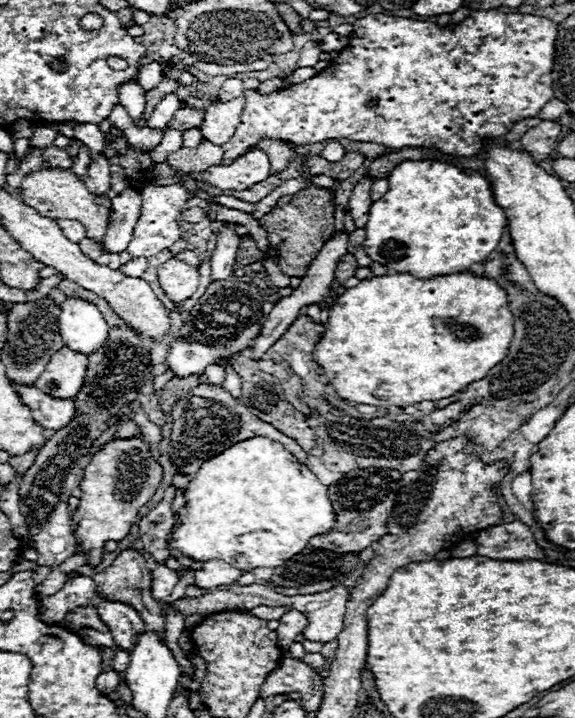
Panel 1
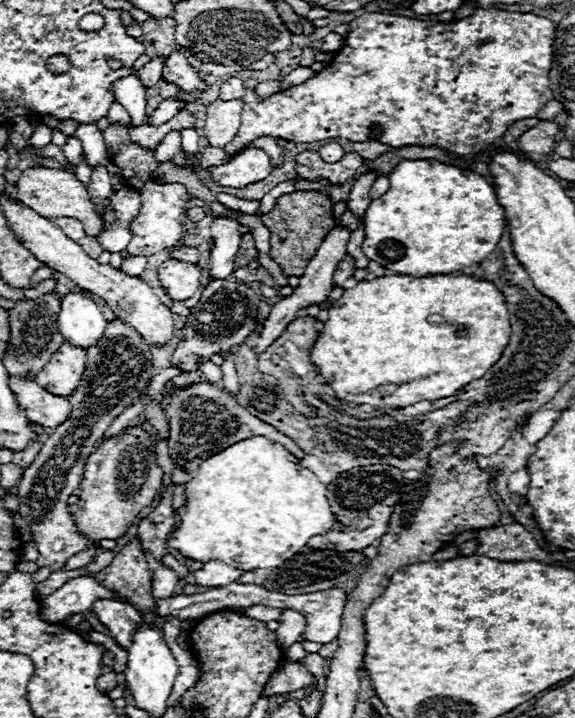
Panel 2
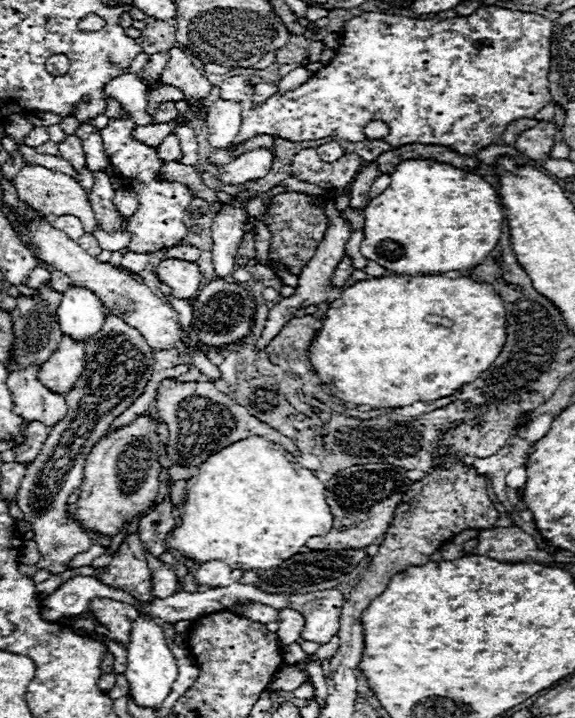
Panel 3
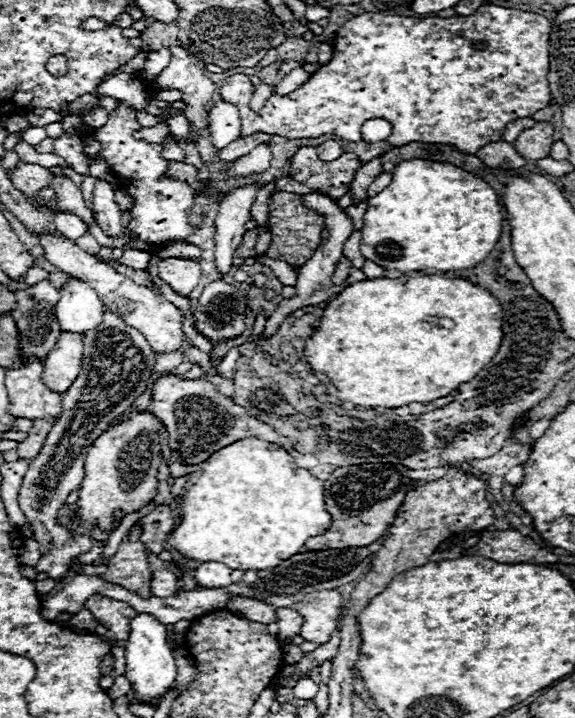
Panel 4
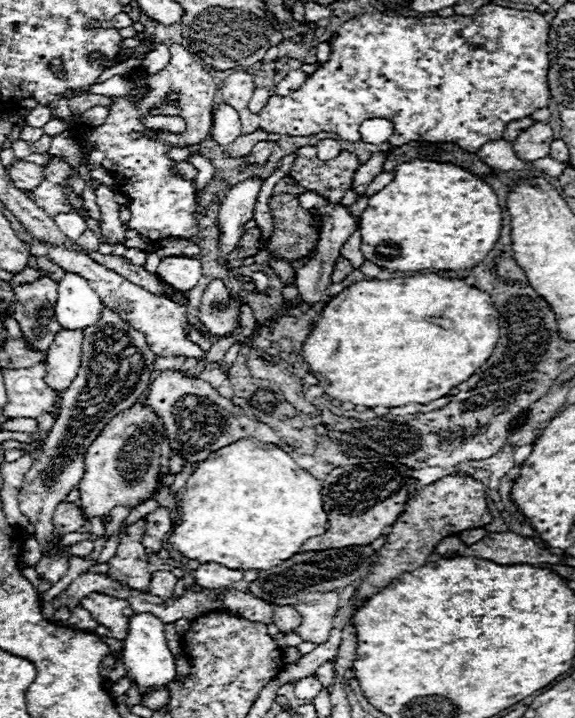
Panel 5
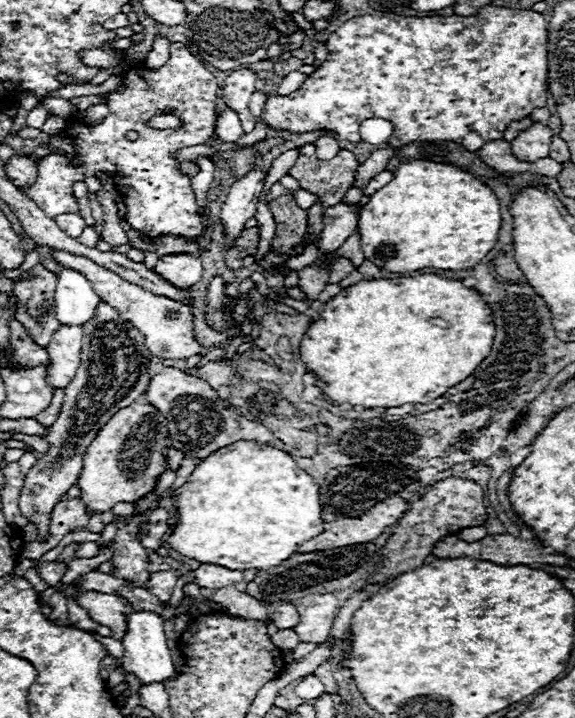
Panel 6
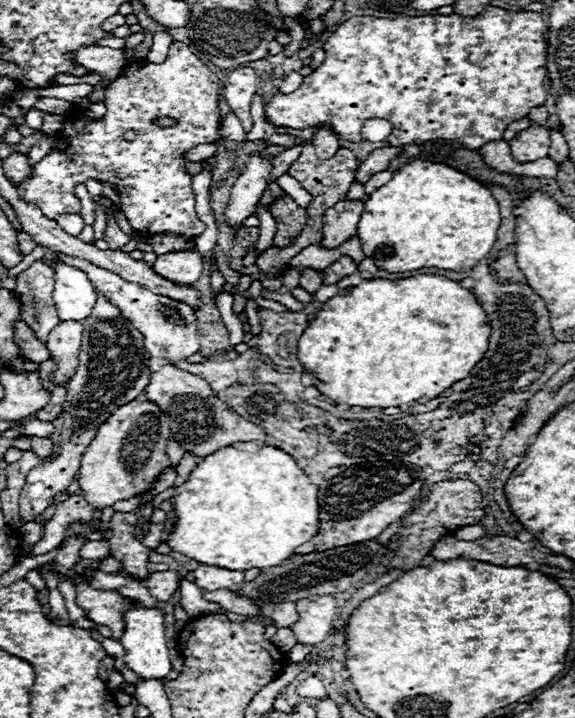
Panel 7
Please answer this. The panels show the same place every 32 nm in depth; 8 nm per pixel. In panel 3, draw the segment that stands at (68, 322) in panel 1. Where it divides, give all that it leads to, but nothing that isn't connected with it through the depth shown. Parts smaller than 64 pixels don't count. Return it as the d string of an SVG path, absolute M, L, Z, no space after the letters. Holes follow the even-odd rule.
M78 284L70 286L66 292L62 292L62 300L58 304L58 324L62 334L86 340L104 324L102 302L90 288Z

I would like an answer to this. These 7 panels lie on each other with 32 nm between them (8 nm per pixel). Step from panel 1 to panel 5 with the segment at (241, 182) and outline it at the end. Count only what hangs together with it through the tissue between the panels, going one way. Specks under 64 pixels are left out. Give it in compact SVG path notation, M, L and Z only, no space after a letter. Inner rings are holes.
M258 142L258 144L252 148L252 154L250 154L248 162L250 162L250 164L265 164L272 148L274 148L274 142Z

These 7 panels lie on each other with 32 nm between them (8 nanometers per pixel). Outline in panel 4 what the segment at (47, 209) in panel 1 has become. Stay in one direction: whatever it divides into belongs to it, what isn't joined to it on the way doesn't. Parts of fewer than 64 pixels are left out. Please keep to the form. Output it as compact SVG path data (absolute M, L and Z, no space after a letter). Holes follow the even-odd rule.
M20 162L12 172L10 172L12 184L36 204L36 192L44 186L50 184L50 172L38 164L28 164ZM64 176L64 178L58 178L56 182L52 182L52 186L54 186L54 188L58 190L58 194L60 194L58 204L60 204L62 208L66 208L66 210L72 212L72 214L78 214L78 216L86 222L86 226L94 220L90 208L84 204L82 190L78 190L78 188L72 184L70 178L66 178L66 176Z

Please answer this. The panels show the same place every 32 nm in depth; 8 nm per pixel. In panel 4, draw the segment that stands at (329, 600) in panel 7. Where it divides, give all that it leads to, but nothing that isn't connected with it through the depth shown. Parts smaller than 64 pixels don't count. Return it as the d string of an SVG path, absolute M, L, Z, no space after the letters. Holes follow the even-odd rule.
M336 590L296 594L296 596L272 596L264 600L274 608L290 606L304 618L300 636L308 642L324 644L330 640L332 630L336 628L336 618L340 616L342 596Z

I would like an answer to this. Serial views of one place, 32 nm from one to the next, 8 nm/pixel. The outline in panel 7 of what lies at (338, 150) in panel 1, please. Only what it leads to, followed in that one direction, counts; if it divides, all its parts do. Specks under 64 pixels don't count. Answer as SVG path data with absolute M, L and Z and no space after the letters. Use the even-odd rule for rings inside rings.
M324 124L318 126L318 128L314 128L312 134L314 134L312 146L316 148L316 154L318 154L320 158L330 158L330 156L334 156L338 134L336 134L332 128L326 128Z

